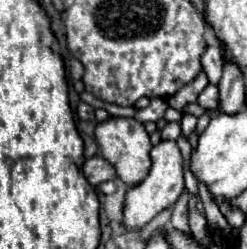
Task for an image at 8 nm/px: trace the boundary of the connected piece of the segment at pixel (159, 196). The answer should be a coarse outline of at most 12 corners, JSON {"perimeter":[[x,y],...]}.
{"perimeter":[[176,141],[150,151],[144,181],[128,187],[122,223],[142,229],[184,189]]}

